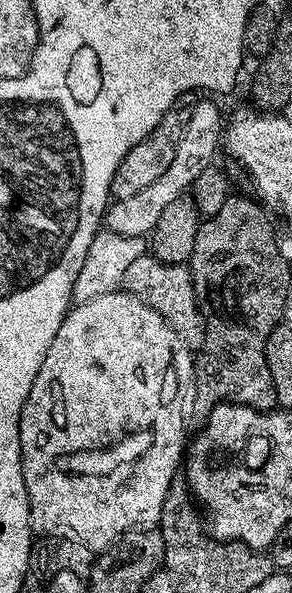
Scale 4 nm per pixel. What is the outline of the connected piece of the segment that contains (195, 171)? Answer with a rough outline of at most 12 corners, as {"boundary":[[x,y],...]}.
{"boundary":[[195,99],[184,138],[152,186],[114,200],[104,224],[149,237],[163,210],[215,163],[224,112]]}

